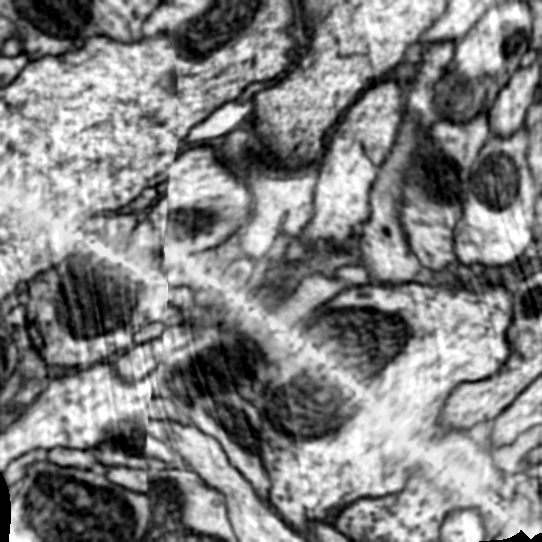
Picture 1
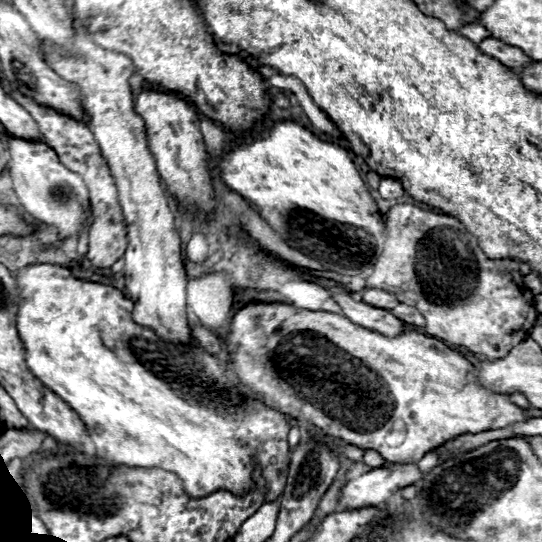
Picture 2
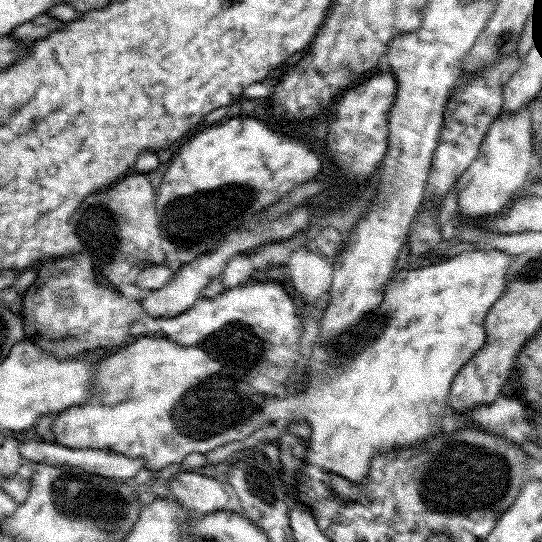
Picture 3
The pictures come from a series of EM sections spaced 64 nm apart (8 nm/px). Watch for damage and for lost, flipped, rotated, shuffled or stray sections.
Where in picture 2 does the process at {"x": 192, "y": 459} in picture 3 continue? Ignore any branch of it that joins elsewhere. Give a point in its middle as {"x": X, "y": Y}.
{"x": 370, "y": 458}

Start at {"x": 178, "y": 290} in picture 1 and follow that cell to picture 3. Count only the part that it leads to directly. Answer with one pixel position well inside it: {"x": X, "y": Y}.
{"x": 153, "y": 278}

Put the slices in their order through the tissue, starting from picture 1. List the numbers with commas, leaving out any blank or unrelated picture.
1, 2, 3

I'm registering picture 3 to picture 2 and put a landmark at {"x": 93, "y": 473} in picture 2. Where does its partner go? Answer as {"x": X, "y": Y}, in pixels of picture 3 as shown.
{"x": 453, "y": 461}

